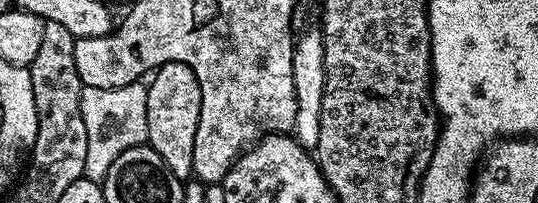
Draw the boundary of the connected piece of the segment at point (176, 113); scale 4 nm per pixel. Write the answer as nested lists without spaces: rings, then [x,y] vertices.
[[[181,61],[159,66],[147,81],[147,131],[149,144],[163,163],[183,183],[193,177],[191,151],[199,140],[201,127],[201,88],[195,71]]]

